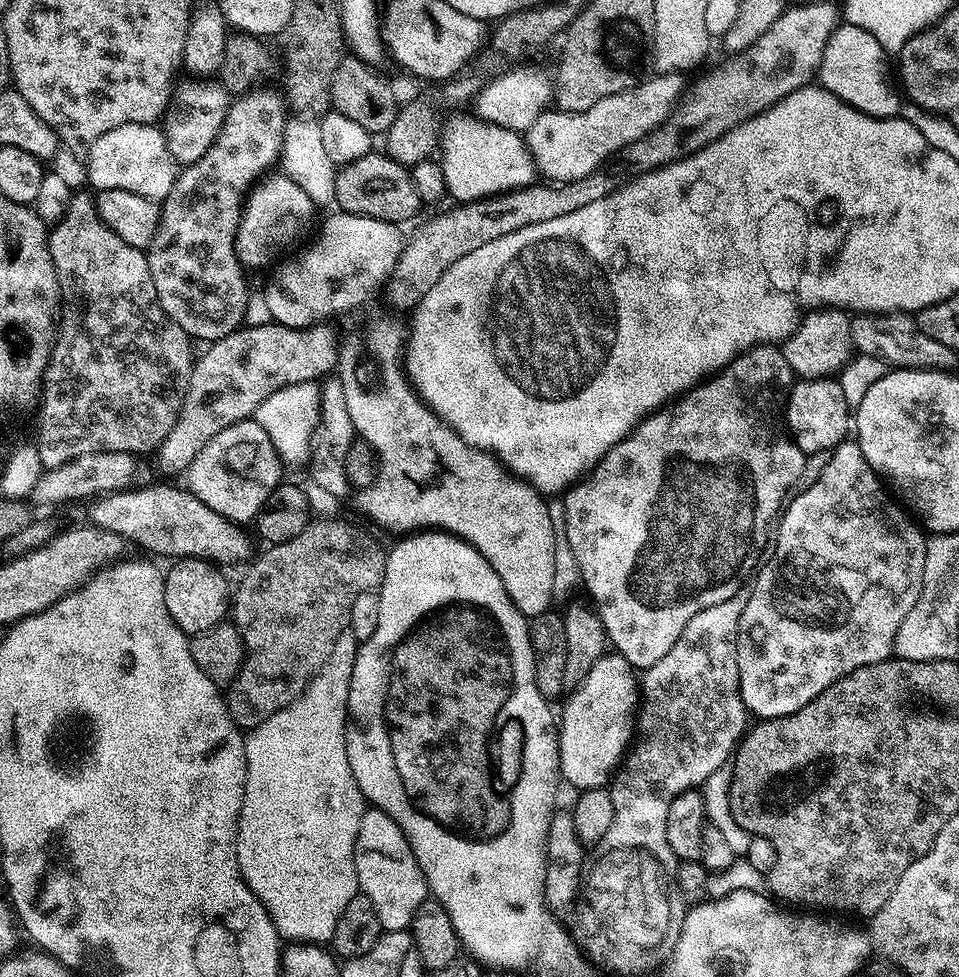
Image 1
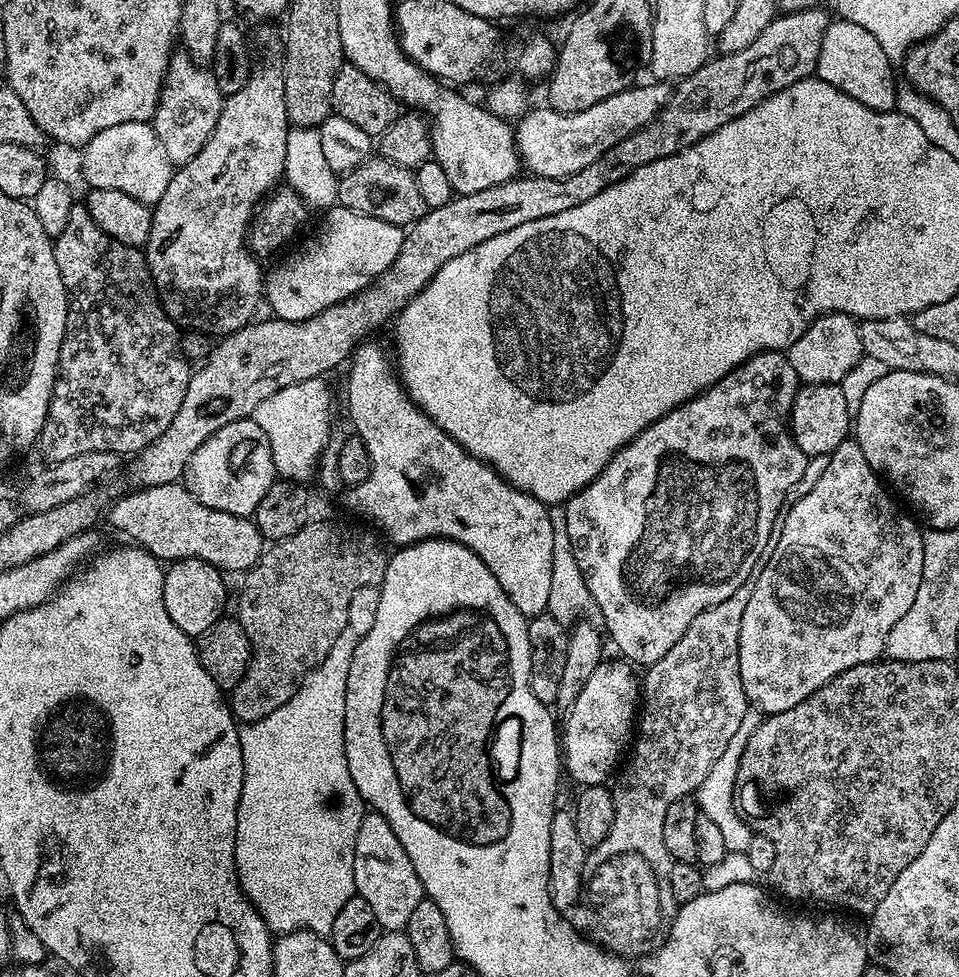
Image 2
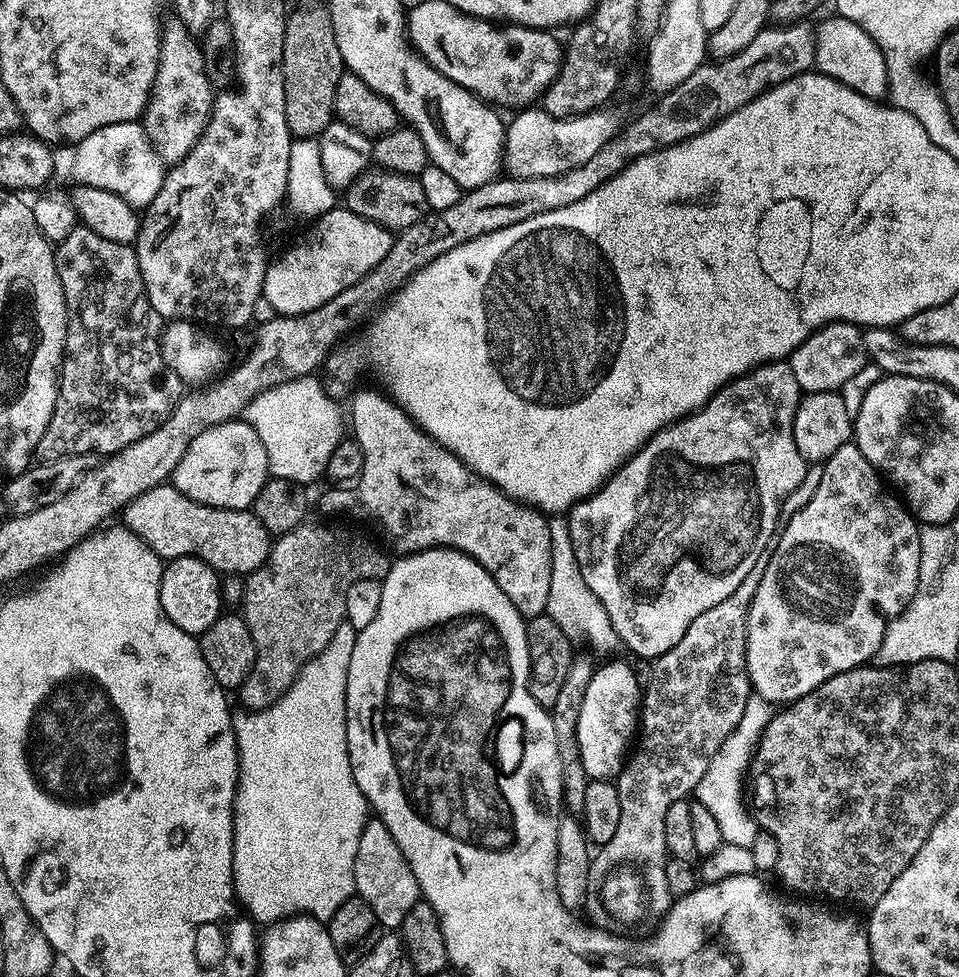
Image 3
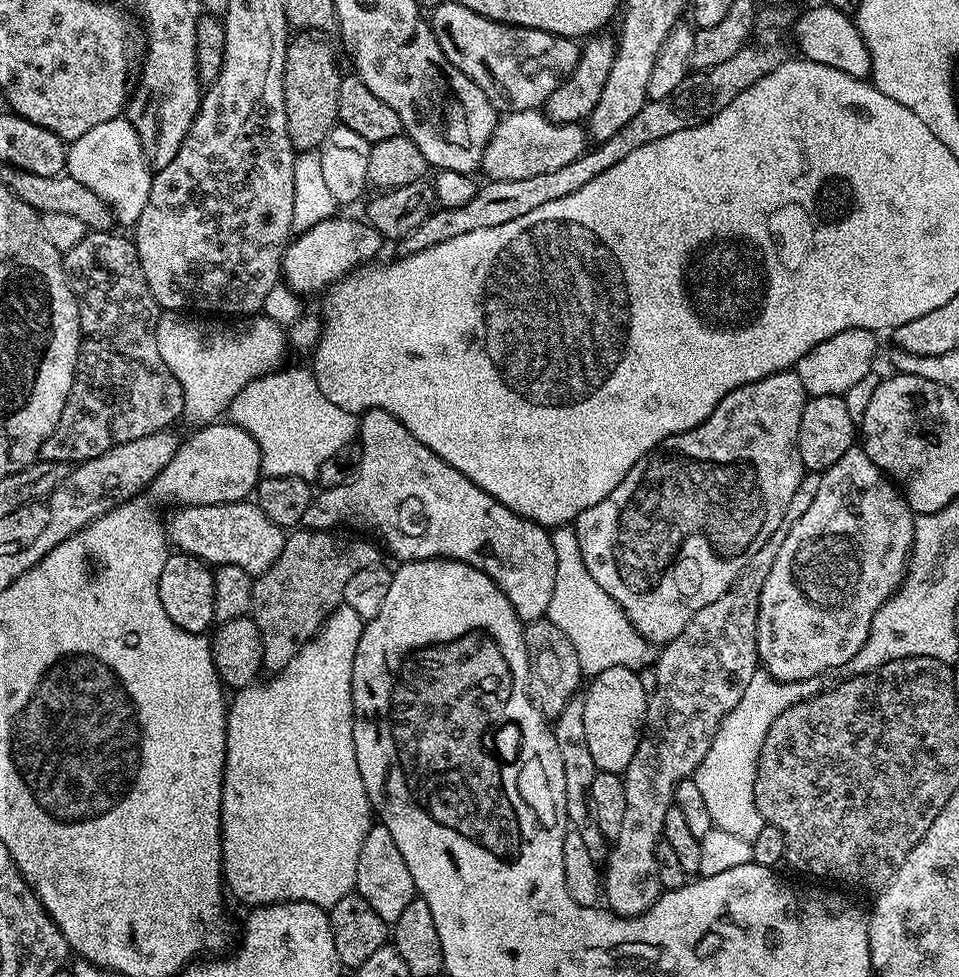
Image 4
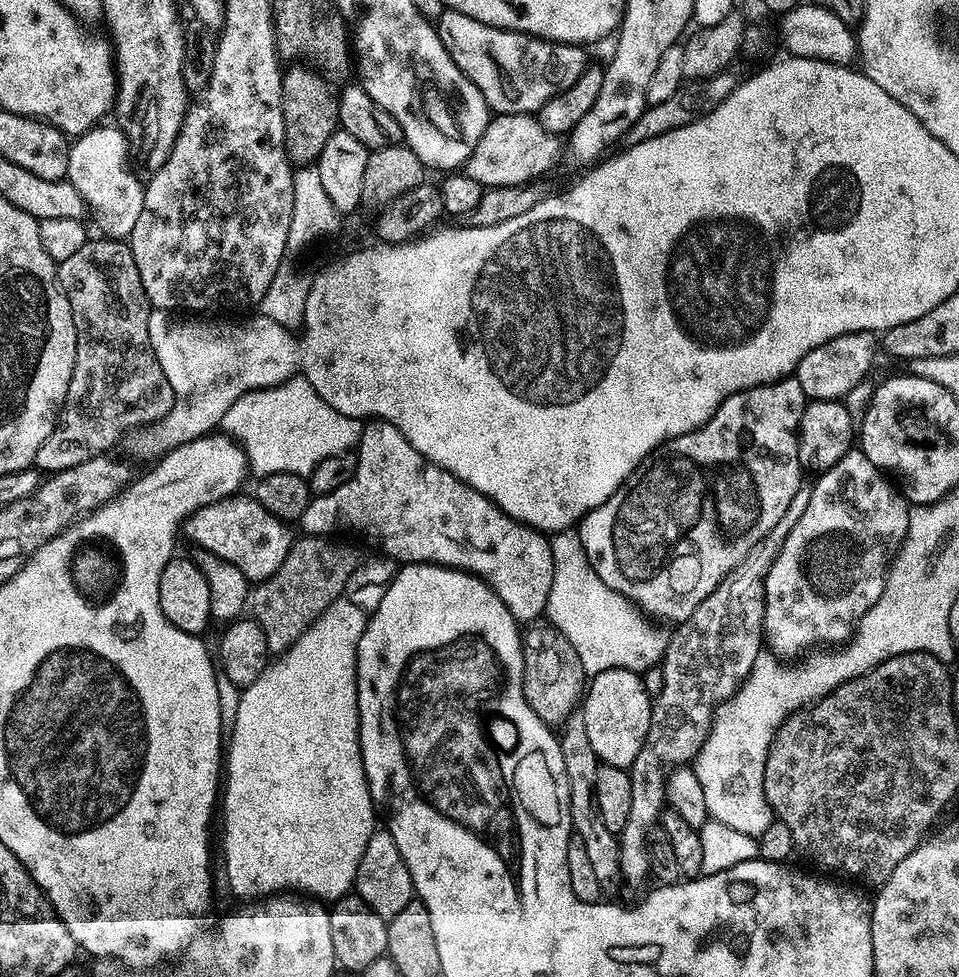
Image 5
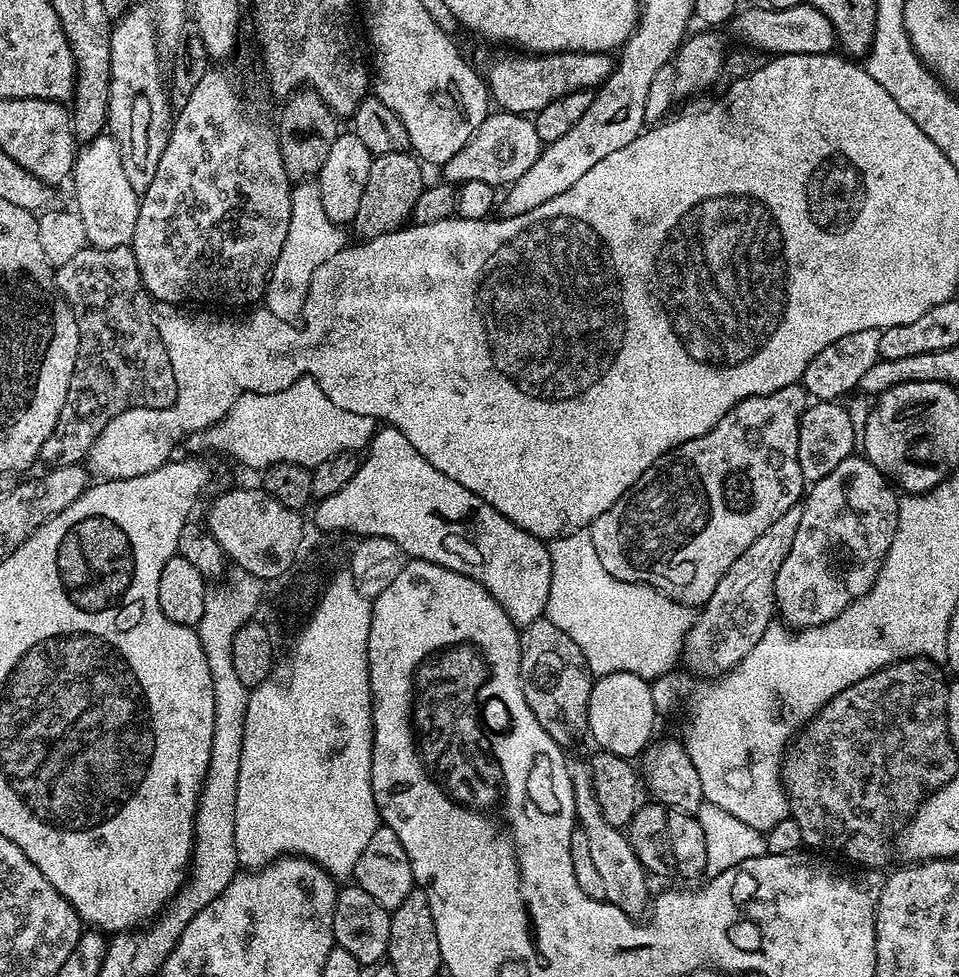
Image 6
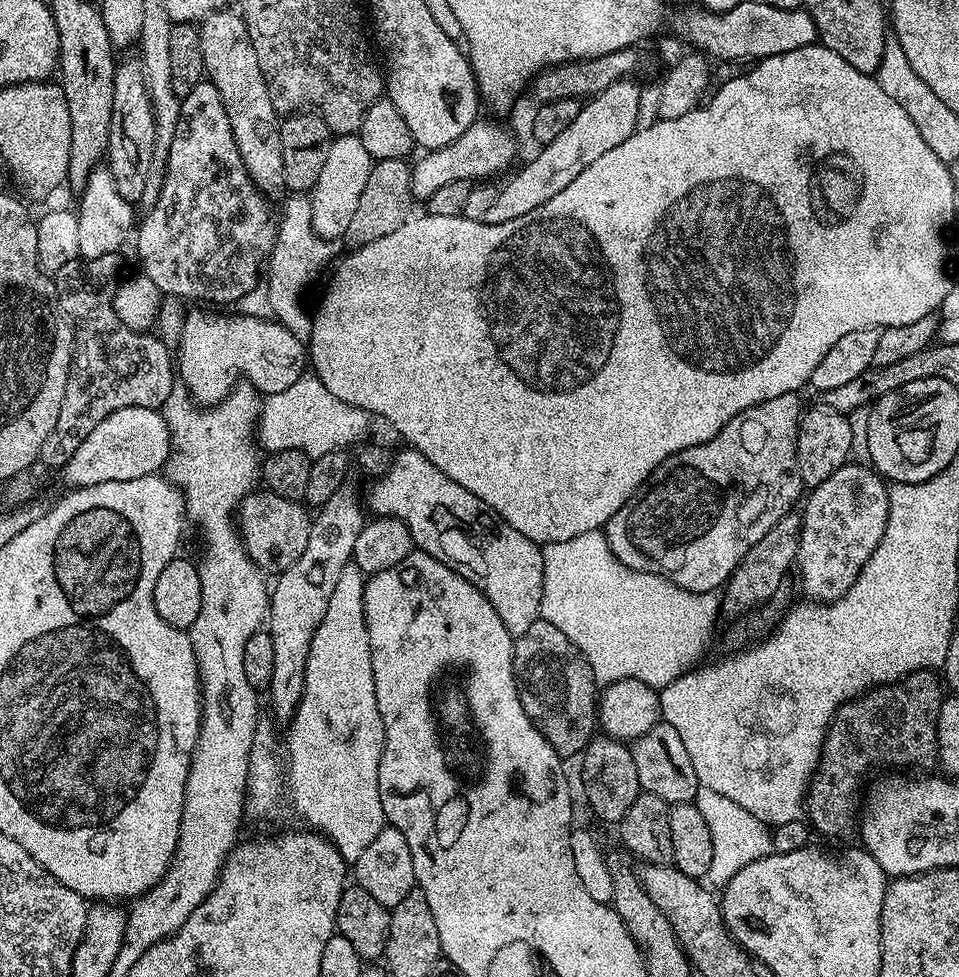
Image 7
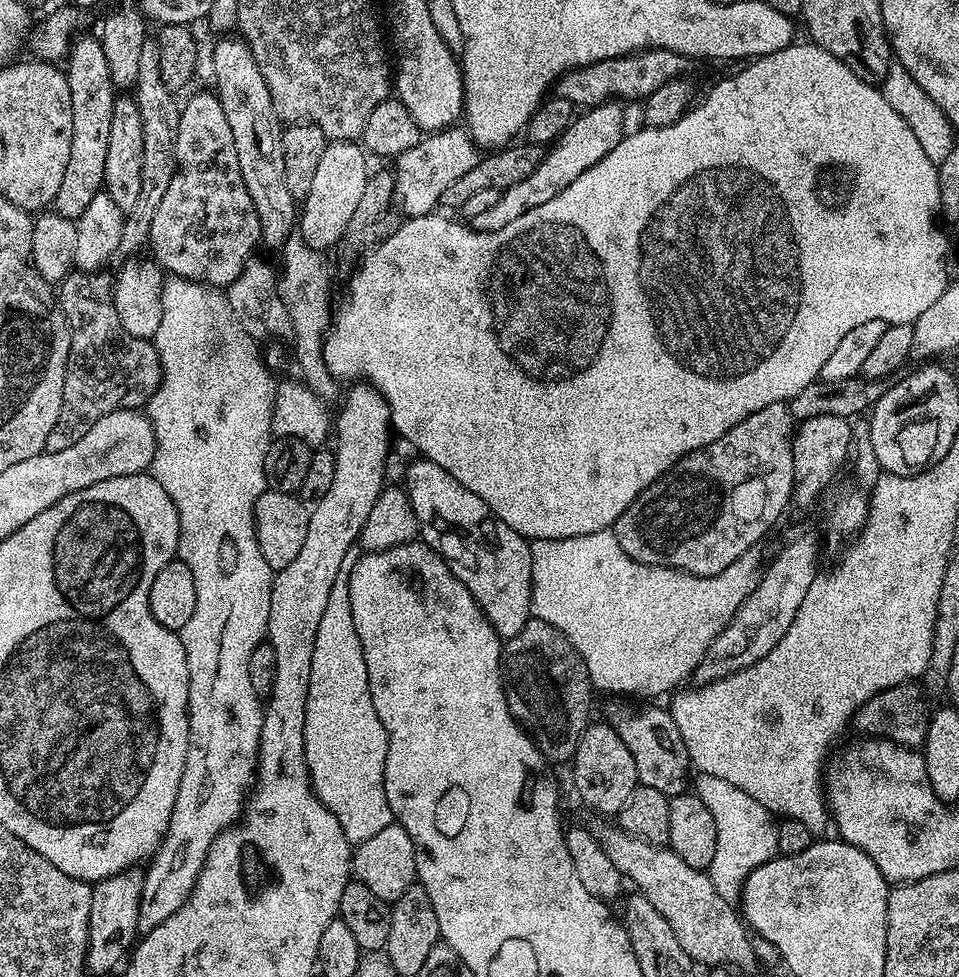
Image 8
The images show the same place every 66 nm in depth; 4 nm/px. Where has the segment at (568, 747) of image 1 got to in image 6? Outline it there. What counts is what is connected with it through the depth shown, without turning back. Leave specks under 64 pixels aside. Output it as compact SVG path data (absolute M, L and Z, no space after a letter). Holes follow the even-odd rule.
M615 672L599 677L593 683L590 690L590 706L588 707L588 732L596 739L596 748L614 754L615 756L626 756L636 758L643 753L649 744L653 743L652 731L656 728L658 713L654 706L654 694L649 681L644 680L638 674L626 674Z

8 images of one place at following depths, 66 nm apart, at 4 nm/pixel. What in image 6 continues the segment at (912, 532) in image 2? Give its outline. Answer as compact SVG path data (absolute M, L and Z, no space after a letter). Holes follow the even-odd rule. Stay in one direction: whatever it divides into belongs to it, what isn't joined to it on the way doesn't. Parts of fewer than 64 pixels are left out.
M860 454L838 462L826 478L815 481L807 489L802 523L798 525L794 546L790 546L790 554L786 554L786 562L782 562L776 579L778 616L789 629L813 628L830 622L872 589L898 526L901 497L895 491L897 489L890 483L889 477L883 476Z

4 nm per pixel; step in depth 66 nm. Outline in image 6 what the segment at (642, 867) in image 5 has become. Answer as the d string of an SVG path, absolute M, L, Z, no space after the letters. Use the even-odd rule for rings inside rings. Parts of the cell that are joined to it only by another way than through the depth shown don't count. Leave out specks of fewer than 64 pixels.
M803 503L790 506L782 518L775 522L738 558L734 558L734 566L722 574L722 582L714 586L714 594L699 609L692 623L692 629L684 639L682 653L683 667L688 667L696 678L715 678L723 676L731 668L736 668L750 650L762 638L768 624L773 623L776 607L776 579L782 562L786 562L786 554L790 554L790 546L794 546L794 538L798 534L798 525L802 523Z

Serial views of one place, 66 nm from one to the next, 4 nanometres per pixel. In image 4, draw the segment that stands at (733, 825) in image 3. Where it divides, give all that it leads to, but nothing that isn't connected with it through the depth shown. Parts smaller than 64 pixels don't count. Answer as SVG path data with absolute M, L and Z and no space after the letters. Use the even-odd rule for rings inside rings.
M758 670L750 678L742 698L738 698L738 706L722 718L710 750L706 750L706 758L702 758L694 773L698 791L706 801L715 827L726 830L728 834L738 834L738 838L743 840L753 840L762 834L766 821L756 805L756 771L762 742L766 742L766 734L770 726L774 726L774 718L778 718L782 710L813 695L812 686L808 682L785 684L783 680L776 680L767 672Z

